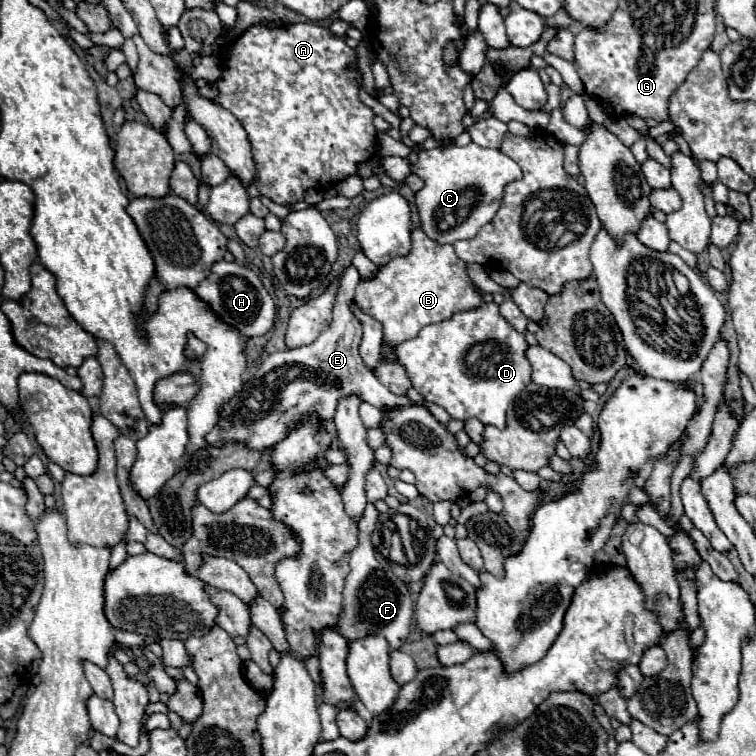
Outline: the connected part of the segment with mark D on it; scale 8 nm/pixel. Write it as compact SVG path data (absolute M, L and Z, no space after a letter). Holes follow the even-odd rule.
M492 301L474 311L454 313L442 323L426 325L418 337L398 345L396 357L406 367L414 389L426 401L444 407L452 419L476 417L484 425L504 429L508 405L532 381L526 349L524 333L518 333ZM466 357L472 357L472 365L466 363Z

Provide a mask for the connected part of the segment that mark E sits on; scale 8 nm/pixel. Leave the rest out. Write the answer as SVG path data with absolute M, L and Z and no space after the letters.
M354 265L346 267L338 283L330 327L310 345L268 355L260 369L246 379L242 391L224 405L218 425L210 431L208 443L212 447L220 447L228 441L244 441L250 449L268 449L286 437L290 421L298 421L298 417L306 417L306 413L318 413L322 423L332 421L338 401L346 395L356 395L378 409L412 403L408 397L398 397L386 389L364 365L358 353L362 325L350 311L358 281L358 269Z

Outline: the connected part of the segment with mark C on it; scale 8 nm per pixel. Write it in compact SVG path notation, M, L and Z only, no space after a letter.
M452 143L448 147L420 151L412 171L424 179L424 187L416 193L416 205L422 219L420 227L430 239L452 245L460 239L472 239L482 225L490 223L500 209L504 187L510 181L522 179L522 169L516 161L506 157L500 149L480 147L476 143L468 143L466 147Z

